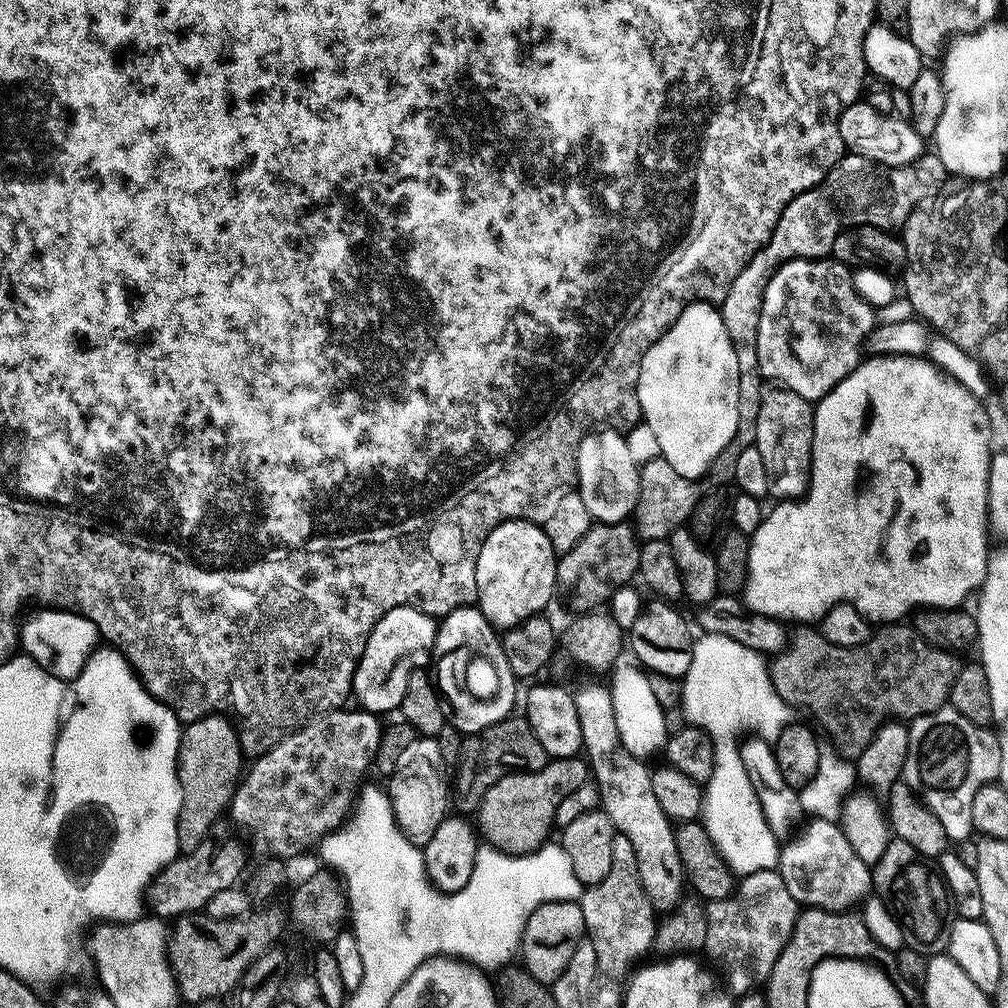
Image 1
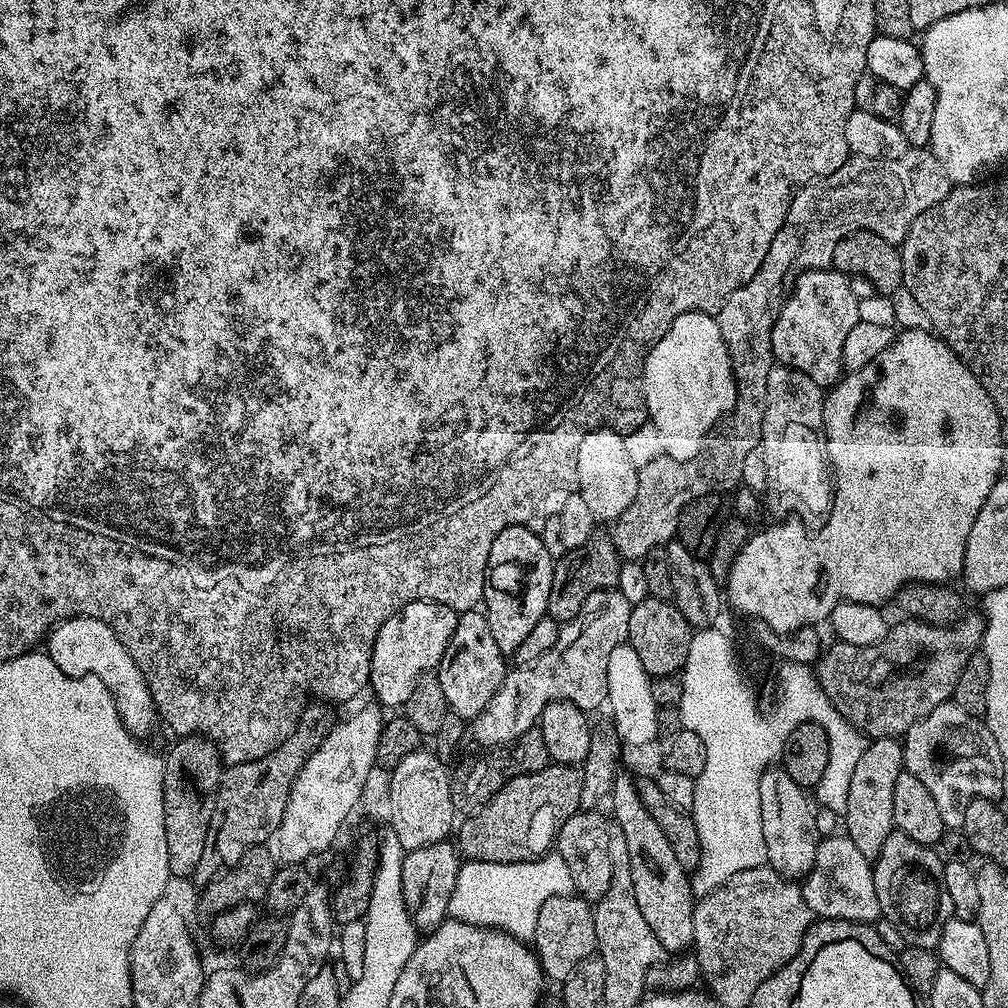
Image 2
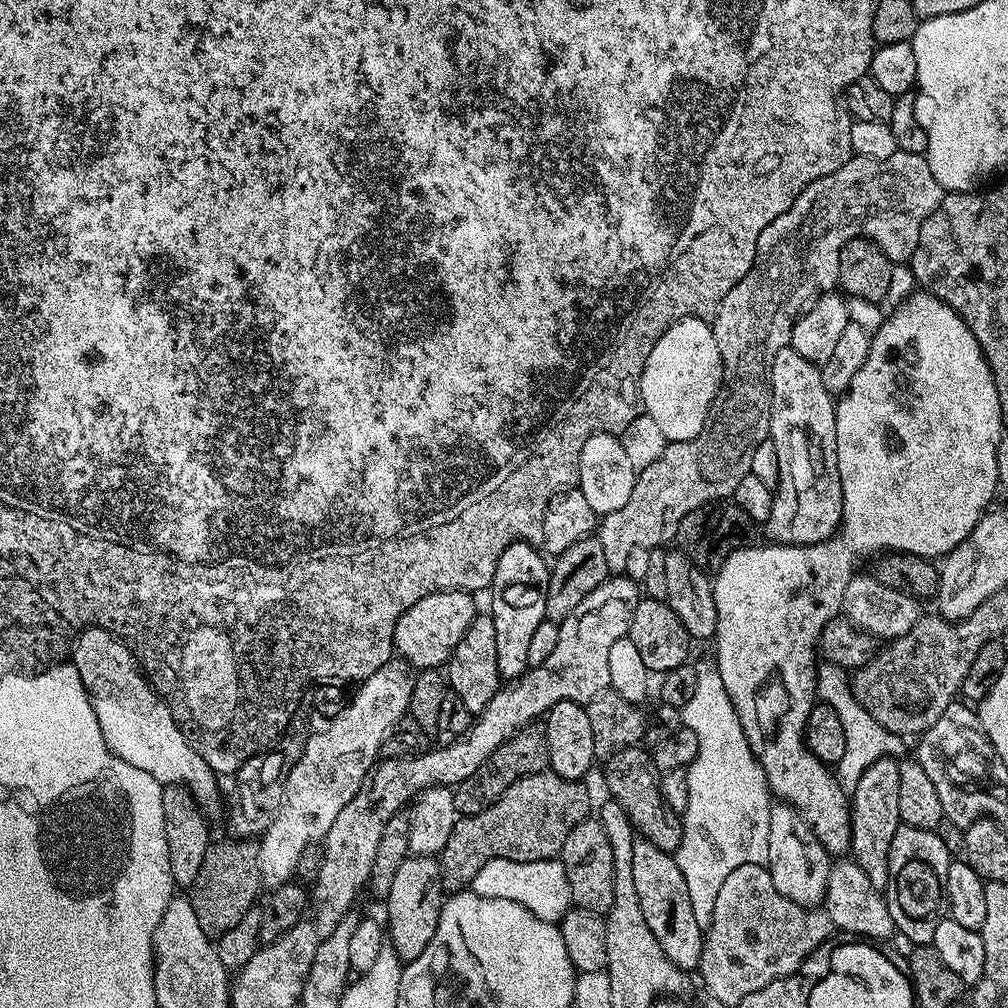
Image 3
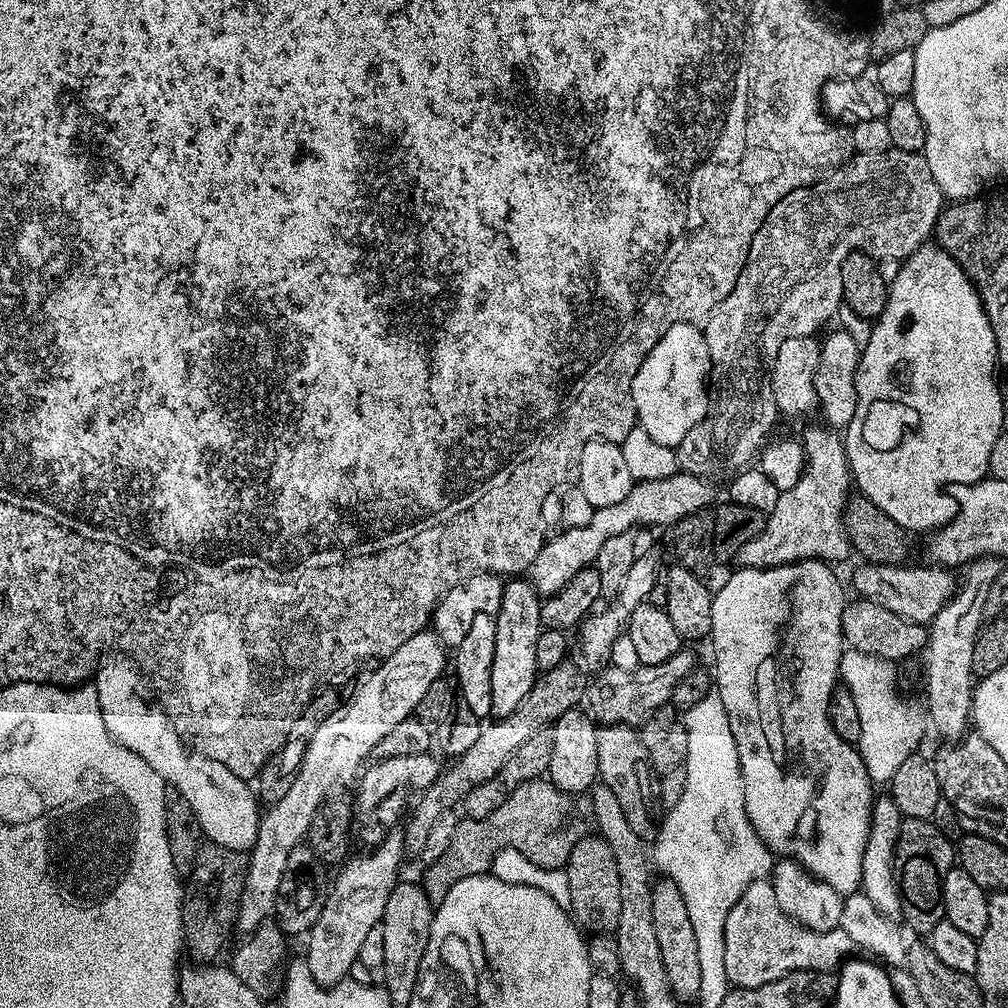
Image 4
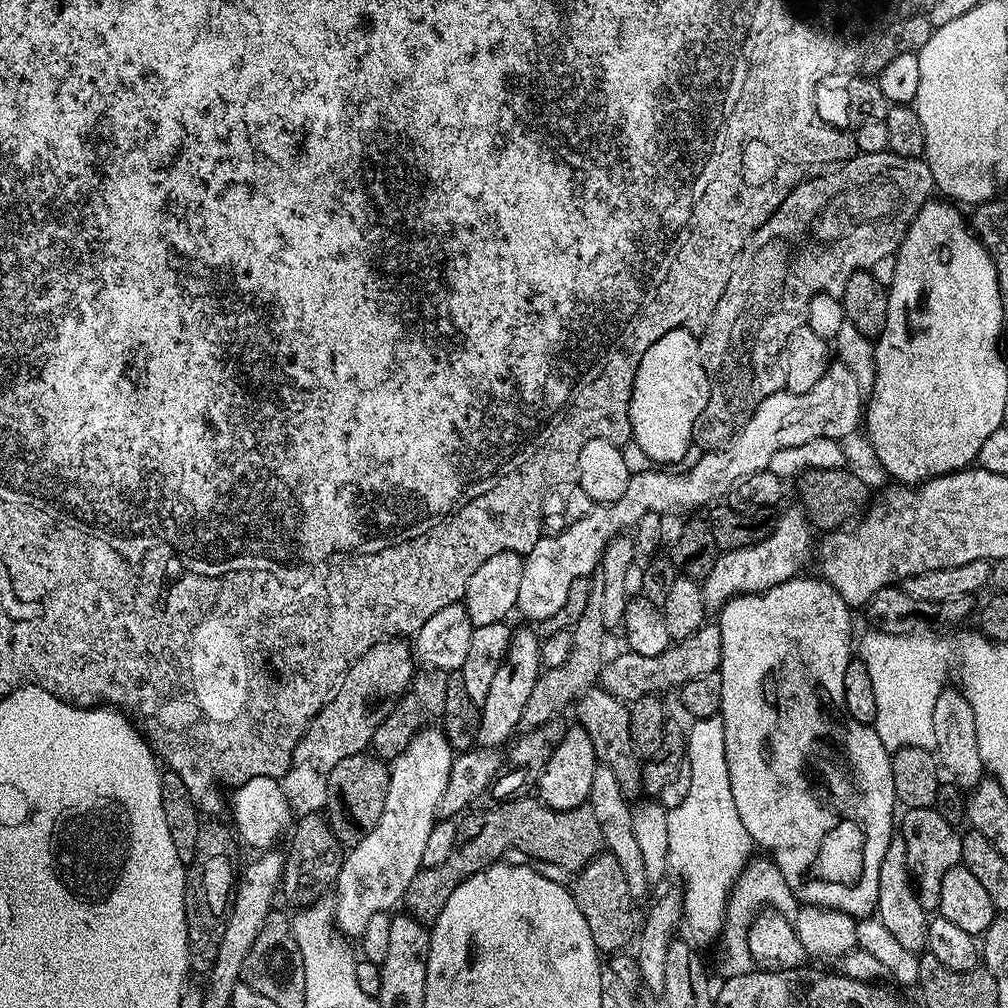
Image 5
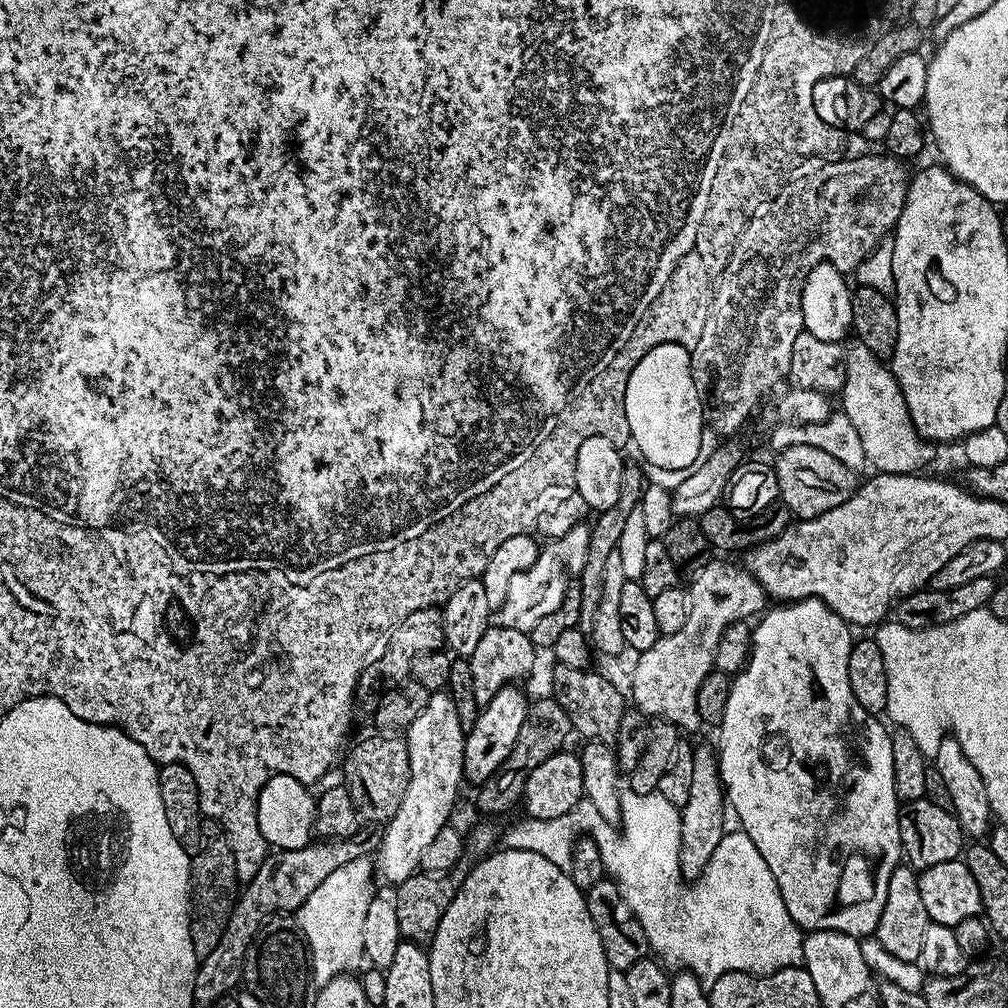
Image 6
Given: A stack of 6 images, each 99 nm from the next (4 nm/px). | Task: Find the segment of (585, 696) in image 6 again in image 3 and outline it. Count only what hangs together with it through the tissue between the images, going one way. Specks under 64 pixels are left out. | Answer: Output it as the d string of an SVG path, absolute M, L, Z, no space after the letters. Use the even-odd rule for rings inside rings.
M643 747L623 748L616 752L603 765L604 784L608 787L607 795L626 810L626 818L630 818L633 829L638 833L639 839L654 842L658 850L675 854L682 842L684 825L681 817L670 815L666 802L660 793L660 773L652 761L651 751Z

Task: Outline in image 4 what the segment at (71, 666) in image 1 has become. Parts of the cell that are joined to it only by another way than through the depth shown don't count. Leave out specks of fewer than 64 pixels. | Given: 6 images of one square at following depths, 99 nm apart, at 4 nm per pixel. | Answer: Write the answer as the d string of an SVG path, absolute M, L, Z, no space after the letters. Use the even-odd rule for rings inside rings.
M123 654L105 655L94 669L94 687L96 705L100 707L108 735L126 750L138 754L150 770L164 779L171 791L186 801L200 823L203 839L235 852L247 853L252 849L262 815L262 804L253 785L236 776L234 770L222 766L222 762L189 749L174 730L163 707L148 701L146 681L139 668Z

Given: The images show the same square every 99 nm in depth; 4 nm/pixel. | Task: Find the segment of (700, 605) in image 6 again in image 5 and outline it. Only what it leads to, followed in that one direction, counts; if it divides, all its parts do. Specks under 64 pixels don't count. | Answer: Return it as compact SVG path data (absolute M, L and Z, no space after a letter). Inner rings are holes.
M795 507L776 516L774 530L762 542L717 555L713 569L700 584L707 609L718 610L738 595L765 592L803 571L802 566L814 556L814 529L803 507Z

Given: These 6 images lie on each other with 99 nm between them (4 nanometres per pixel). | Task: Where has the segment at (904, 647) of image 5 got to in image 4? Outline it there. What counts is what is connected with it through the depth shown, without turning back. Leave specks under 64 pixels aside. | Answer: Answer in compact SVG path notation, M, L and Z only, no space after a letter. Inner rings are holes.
M848 648L847 651L841 655L840 658L840 680L843 687L850 690L850 694L854 694L854 706L858 706L858 722L862 722L862 730L860 731L860 739L858 747L860 749L860 757L864 759L864 765L868 771L868 776L871 777L873 785L880 786L880 784L887 785L894 778L894 773L898 771L898 766L902 766L902 762L906 762L906 758L913 755L917 751L916 748L920 744L920 716L922 720L922 712L915 708L912 704L907 704L906 701L900 697L900 692L896 689L896 668L897 665L890 660L883 660L881 656L871 656L865 652L859 652L857 648Z

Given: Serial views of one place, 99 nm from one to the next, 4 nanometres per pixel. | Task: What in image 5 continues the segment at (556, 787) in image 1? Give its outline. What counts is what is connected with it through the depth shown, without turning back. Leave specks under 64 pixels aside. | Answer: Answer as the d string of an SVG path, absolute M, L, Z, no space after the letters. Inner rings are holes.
M524 796L521 800L508 800L497 808L488 808L485 812L475 812L468 814L473 816L465 815L456 824L454 850L450 850L447 858L438 862L438 866L421 867L406 890L403 907L408 907L405 908L407 915L414 917L420 924L435 924L438 914L442 914L442 906L446 906L450 899L450 894L454 894L454 890L458 890L458 886L466 882L466 878L497 863L507 848L517 848L518 851L533 856L528 857L533 861L545 860L556 868L565 868L569 874L581 872L599 852L605 851L602 826L598 826L598 817L588 803L579 804L577 808L570 810L554 810L538 798L532 797L531 800Z

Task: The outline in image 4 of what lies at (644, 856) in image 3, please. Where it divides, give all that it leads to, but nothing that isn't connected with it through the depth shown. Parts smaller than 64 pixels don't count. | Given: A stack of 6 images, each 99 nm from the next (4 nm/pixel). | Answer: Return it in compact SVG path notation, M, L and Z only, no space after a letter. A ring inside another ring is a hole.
M660 878L652 884L652 909L654 910L654 934L658 934L658 950L662 954L662 966L666 970L666 978L670 982L670 990L679 1000L695 1001L702 990L702 973L698 963L698 942L694 939L694 929L690 923L690 913L686 910L686 902L682 898L682 890L674 886L667 878Z

